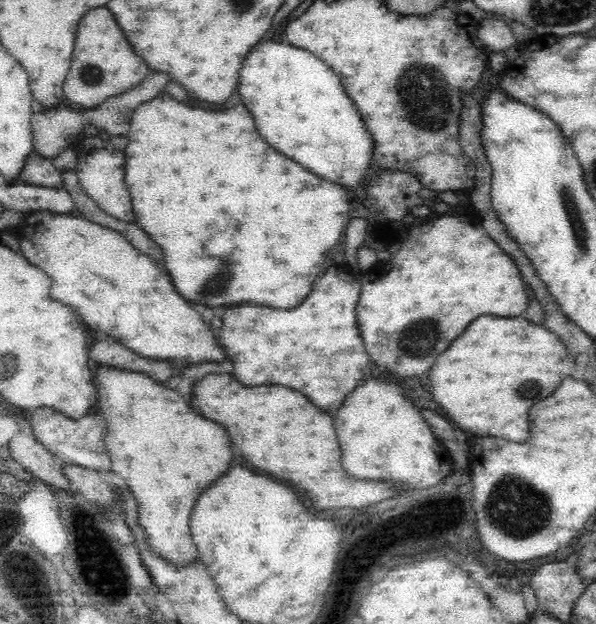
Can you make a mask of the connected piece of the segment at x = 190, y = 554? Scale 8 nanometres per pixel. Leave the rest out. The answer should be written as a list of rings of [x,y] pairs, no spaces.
[[[100,366],[97,368],[95,385],[97,388],[96,411],[106,420],[104,435],[105,447],[111,460],[111,470],[124,478],[132,495],[138,501],[138,523],[142,525],[148,545],[154,554],[183,565],[197,556],[197,547],[193,545],[189,516],[196,496],[230,464],[230,438],[226,430],[214,420],[198,416],[188,400],[184,400],[176,390],[168,390],[164,384],[158,384],[142,372],[126,372],[126,369]]]

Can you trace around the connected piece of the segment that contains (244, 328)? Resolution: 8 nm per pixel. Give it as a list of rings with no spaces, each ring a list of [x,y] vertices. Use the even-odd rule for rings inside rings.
[[[330,268],[320,280],[314,282],[312,292],[298,308],[280,310],[280,308],[264,308],[264,306],[238,306],[238,308],[228,308],[224,316],[222,312],[218,312],[222,318],[222,326],[216,333],[217,342],[222,344],[222,352],[226,352],[228,362],[232,362],[232,354],[234,354],[230,376],[234,376],[234,380],[246,386],[262,386],[262,384],[290,386],[294,390],[304,392],[322,410],[338,408],[344,396],[362,380],[360,376],[364,376],[364,370],[370,364],[362,334],[358,332],[358,318],[356,318],[356,306],[360,294],[362,294],[362,284],[352,274],[342,272],[338,268]]]

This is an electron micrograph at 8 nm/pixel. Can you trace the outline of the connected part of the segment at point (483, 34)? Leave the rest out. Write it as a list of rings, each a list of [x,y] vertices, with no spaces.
[[[487,15],[476,24],[476,35],[489,52],[500,52],[516,44],[509,21]]]

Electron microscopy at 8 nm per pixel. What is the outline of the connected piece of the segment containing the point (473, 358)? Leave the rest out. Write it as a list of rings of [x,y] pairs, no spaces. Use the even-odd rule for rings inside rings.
[[[480,316],[430,368],[434,400],[446,410],[464,432],[470,428],[478,436],[500,436],[510,442],[526,442],[530,438],[528,410],[550,396],[558,384],[574,368],[568,350],[552,332],[532,326],[520,318]],[[528,380],[528,398],[518,394],[518,386]]]

